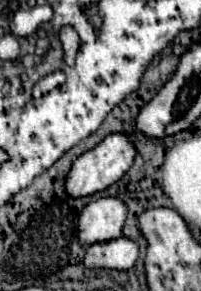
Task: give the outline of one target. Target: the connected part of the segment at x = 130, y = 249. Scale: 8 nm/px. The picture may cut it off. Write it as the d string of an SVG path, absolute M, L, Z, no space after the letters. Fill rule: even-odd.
M128 237L110 239L106 243L96 243L86 249L86 267L108 267L108 269L130 269L138 259L138 241Z

